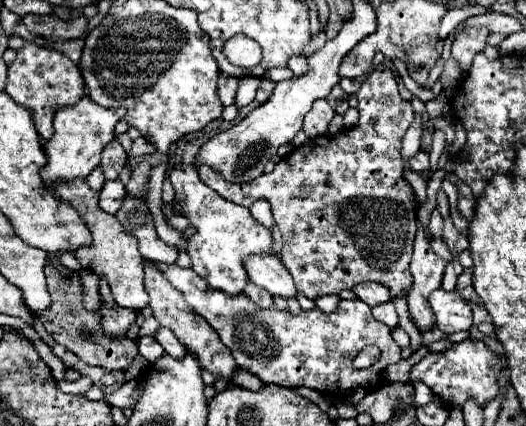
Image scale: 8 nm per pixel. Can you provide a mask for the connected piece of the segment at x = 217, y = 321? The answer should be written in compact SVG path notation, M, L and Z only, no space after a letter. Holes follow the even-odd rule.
M155 263L155 265L165 273L165 277L169 277L169 281L177 289L181 289L181 293L185 295L185 301L217 331L221 341L229 347L237 367L251 371L263 383L275 383L281 387L311 387L333 397L347 397L351 389L359 389L359 387L371 393L373 389L381 387L383 371L401 359L401 349L393 341L391 329L385 323L379 323L371 315L371 307L359 299L349 299L349 301L341 299L333 313L323 313L319 307L313 307L313 309L301 311L299 315L293 315L289 309L277 309L275 305L271 309L261 309L253 301L249 301L247 295L229 295L221 289L213 289L201 277L197 277L193 269L181 269L179 265L163 265L163 263ZM365 345L377 345L383 355L379 357L375 365L359 371L351 363L361 351L361 347Z

